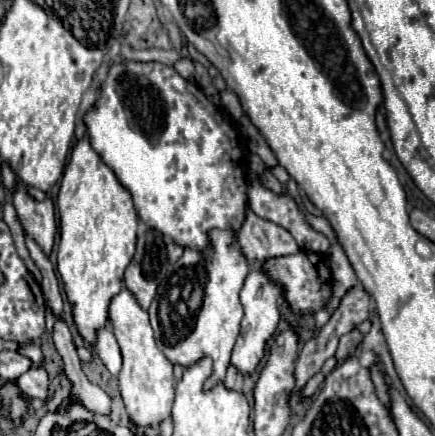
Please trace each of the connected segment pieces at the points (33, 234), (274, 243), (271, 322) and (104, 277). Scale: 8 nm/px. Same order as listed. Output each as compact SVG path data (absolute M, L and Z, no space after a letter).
M15 192L13 206L19 214L25 236L33 238L39 244L39 248L49 256L57 232L53 202L49 198L45 198L43 202L35 202L27 196L27 192Z
M251 210L247 212L247 220L241 228L241 254L249 262L263 262L269 256L287 256L299 252L301 248L295 244L293 236L279 224L259 218Z
M257 268L255 272L251 272L245 280L245 286L241 290L241 306L245 310L243 322L241 322L241 334L235 342L233 354L231 354L231 364L243 374L243 376L251 376L257 368L257 364L261 362L261 358L265 356L265 346L267 340L273 336L273 332L277 330L279 324L279 302L281 298L281 288L277 288L277 284L273 284L267 276L263 268Z
M87 136L73 146L59 186L57 210L61 224L57 272L71 304L77 332L93 346L97 332L109 322L111 298L123 290L123 272L135 254L139 218L131 194L119 184L113 170L97 152L93 152Z

